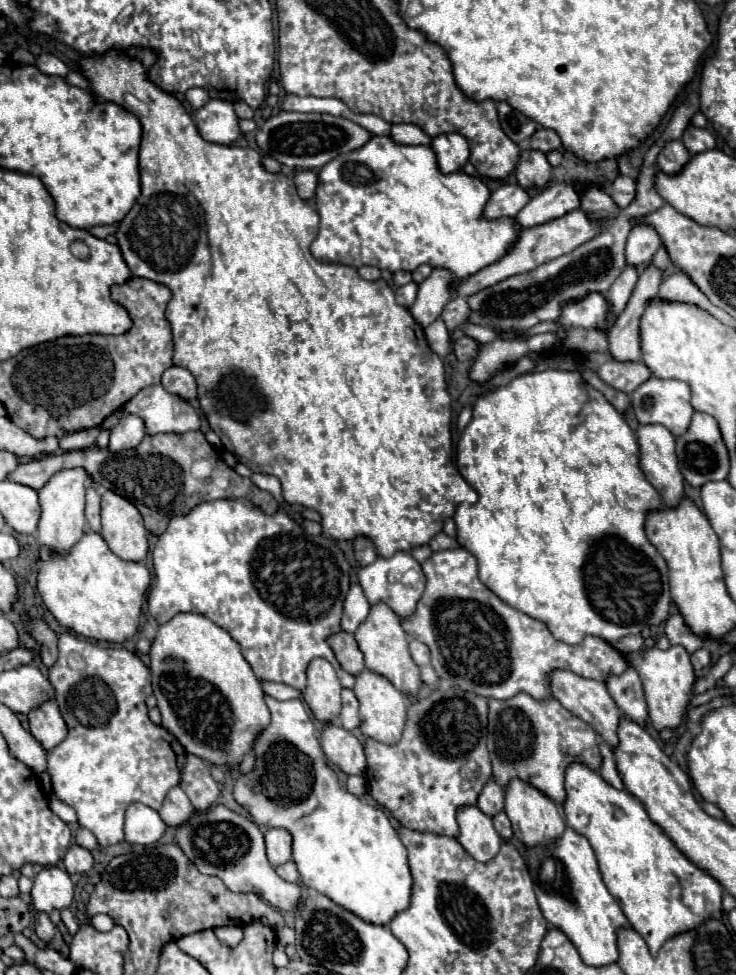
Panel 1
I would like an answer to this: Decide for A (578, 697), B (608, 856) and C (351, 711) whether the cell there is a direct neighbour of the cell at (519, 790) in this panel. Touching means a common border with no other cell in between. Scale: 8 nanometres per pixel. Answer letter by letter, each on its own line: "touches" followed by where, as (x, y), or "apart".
A: apart
B: touches (563, 816)
C: apart

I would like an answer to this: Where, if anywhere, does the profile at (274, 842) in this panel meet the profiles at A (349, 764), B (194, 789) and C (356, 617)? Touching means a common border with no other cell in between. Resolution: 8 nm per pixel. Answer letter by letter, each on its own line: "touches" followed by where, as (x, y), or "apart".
A: apart
B: apart
C: apart

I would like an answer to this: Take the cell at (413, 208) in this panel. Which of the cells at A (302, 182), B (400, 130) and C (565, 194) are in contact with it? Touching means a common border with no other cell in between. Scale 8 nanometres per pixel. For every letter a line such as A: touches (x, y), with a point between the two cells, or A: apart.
A: touches (316, 185)
B: touches (405, 144)
C: touches (518, 222)

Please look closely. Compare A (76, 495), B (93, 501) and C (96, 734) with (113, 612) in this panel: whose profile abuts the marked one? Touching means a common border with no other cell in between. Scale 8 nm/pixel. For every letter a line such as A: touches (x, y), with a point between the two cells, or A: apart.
A: touches (69, 548)
B: touches (93, 530)
C: touches (92, 640)

